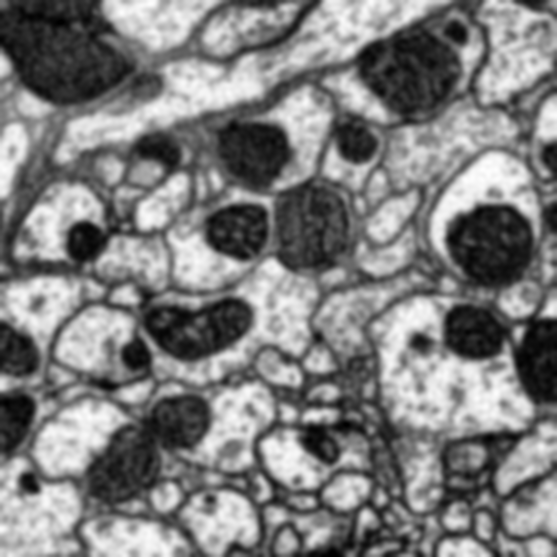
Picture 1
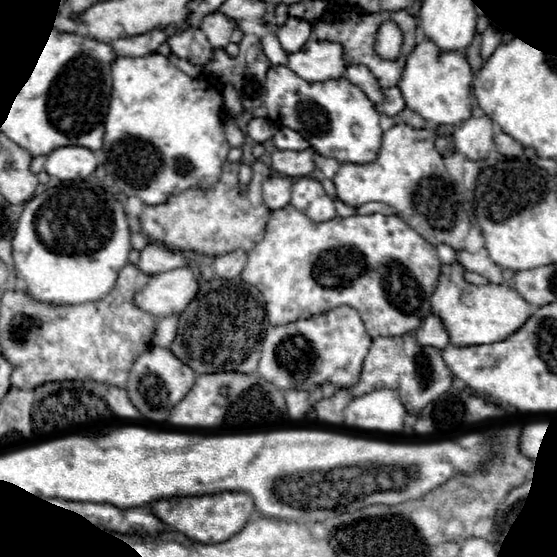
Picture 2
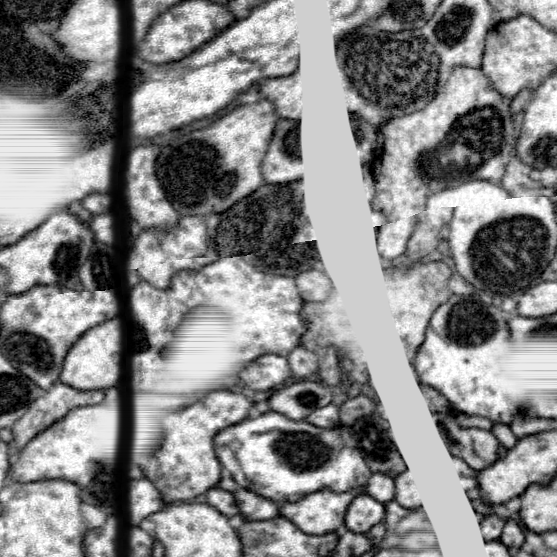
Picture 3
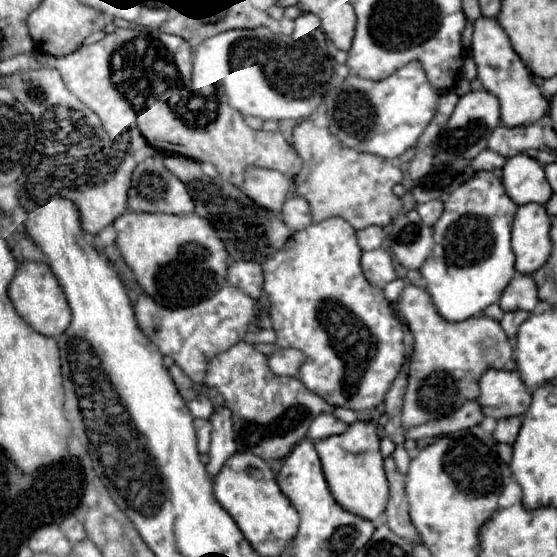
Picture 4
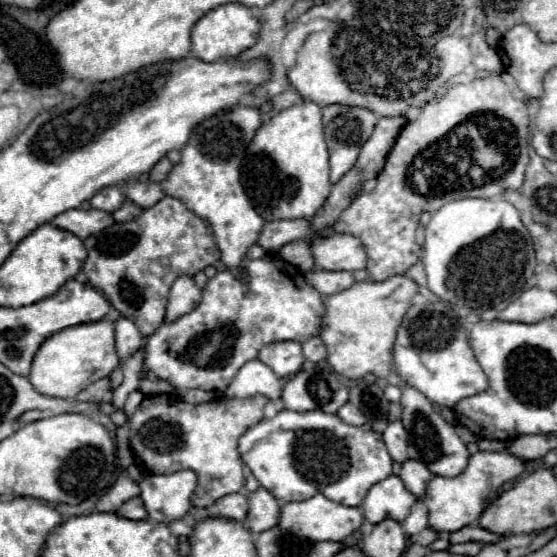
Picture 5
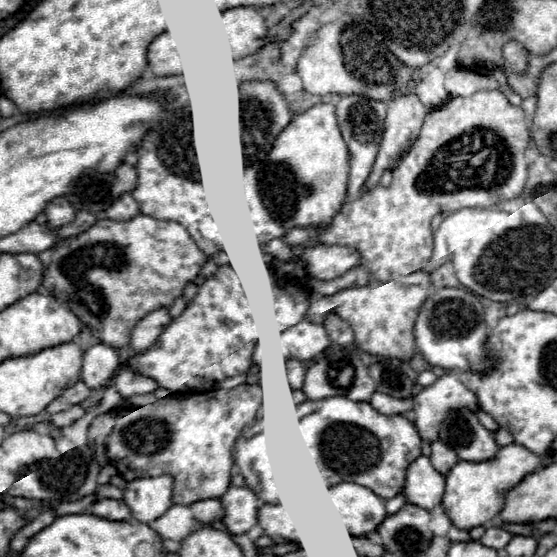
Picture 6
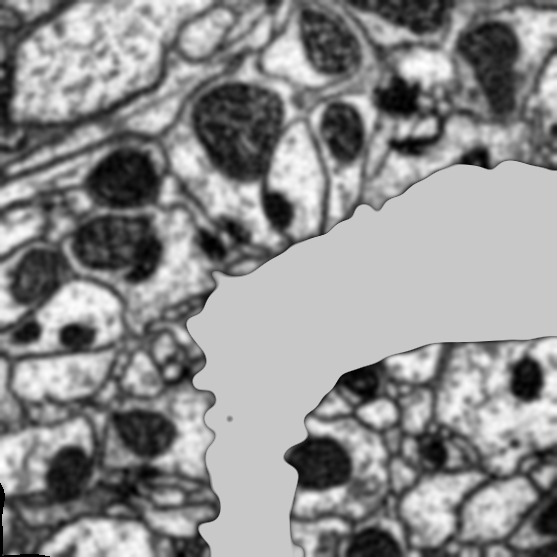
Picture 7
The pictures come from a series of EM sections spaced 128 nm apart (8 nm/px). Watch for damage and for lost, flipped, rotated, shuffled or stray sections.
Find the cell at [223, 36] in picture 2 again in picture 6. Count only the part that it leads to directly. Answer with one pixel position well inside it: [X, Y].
[444, 459]

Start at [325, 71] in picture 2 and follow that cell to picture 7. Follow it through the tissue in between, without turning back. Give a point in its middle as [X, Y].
[310, 544]

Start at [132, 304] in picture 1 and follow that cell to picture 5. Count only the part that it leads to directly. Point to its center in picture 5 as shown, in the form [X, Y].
[128, 339]

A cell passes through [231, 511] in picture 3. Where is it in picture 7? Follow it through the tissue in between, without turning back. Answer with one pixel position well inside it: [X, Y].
[186, 523]

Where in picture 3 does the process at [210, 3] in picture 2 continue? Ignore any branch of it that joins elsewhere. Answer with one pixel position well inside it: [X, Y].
[492, 527]

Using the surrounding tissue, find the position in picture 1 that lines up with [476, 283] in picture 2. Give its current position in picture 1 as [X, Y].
[105, 370]

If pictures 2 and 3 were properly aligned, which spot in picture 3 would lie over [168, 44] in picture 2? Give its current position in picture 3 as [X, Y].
[504, 441]

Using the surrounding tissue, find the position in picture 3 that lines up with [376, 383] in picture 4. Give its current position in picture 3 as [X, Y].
[140, 374]

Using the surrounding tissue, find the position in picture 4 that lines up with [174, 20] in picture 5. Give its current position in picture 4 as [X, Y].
[26, 354]

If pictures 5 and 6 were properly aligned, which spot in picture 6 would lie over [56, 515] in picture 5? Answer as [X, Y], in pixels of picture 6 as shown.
[39, 516]

